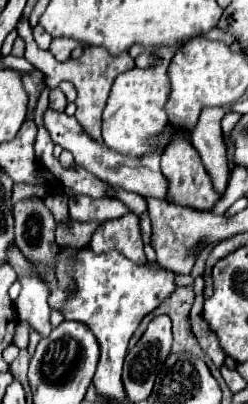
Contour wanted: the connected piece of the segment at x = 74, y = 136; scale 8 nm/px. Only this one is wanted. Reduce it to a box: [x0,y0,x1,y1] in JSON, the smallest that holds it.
[45,110,167,200]

